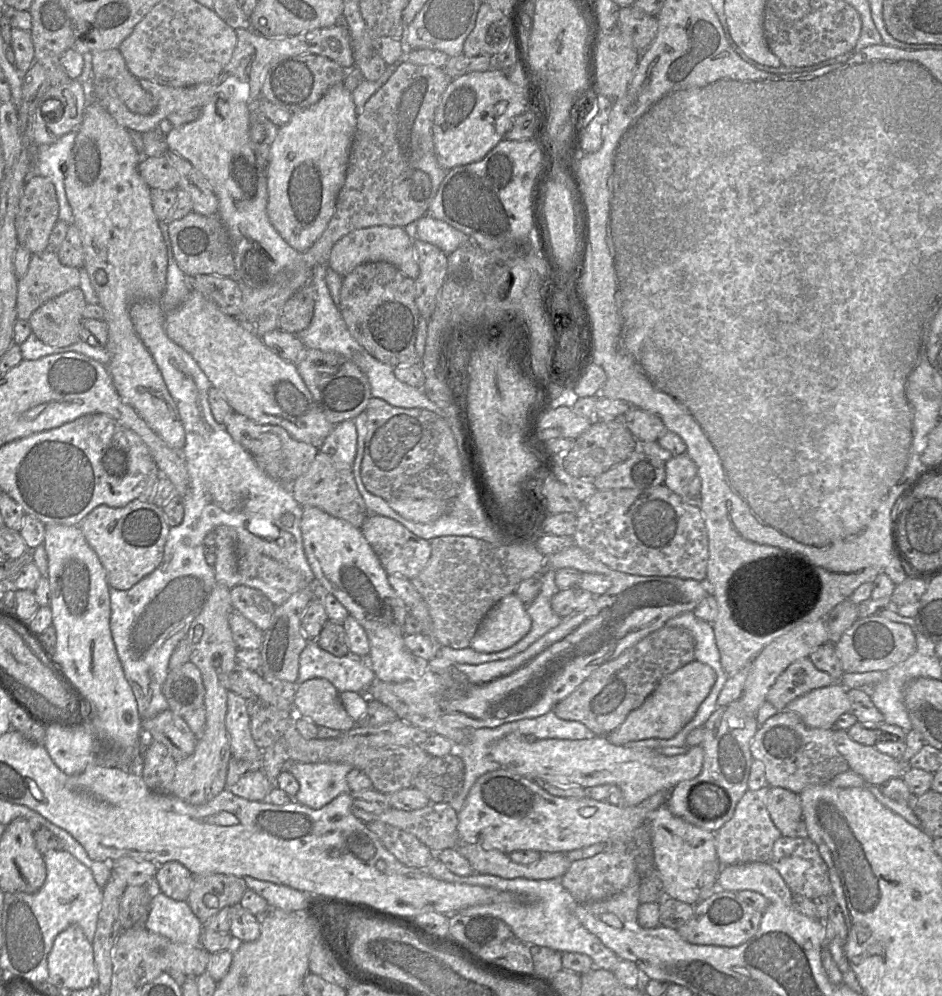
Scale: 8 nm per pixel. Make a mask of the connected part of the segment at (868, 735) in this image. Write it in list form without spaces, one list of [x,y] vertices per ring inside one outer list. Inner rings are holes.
[[[857,721],[846,731],[852,740],[866,746],[875,746],[879,742],[886,741],[903,742],[907,735],[901,727],[884,722],[864,724]]]

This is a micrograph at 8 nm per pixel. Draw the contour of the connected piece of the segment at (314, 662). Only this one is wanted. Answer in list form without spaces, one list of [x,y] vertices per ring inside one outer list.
[[[309,641],[299,657],[298,677],[295,684],[322,678],[331,682],[339,693],[353,691],[362,694],[375,679],[367,658],[351,652],[337,657],[323,650],[316,641]]]

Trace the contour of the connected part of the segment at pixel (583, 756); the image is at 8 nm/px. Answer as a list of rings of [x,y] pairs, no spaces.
[[[519,733],[509,734],[496,741],[490,748],[492,759],[504,769],[534,781],[545,781],[554,785],[581,786],[587,790],[592,787],[611,784],[619,787],[625,798],[625,805],[634,807],[659,791],[670,791],[678,783],[695,778],[700,774],[704,762],[704,751],[701,746],[689,747],[685,754],[665,756],[658,749],[633,749],[627,746],[616,746],[607,740],[607,736],[598,735],[583,740],[543,739],[524,736]]]

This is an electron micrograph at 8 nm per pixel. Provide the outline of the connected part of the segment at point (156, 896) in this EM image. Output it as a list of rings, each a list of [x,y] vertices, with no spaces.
[[[158,890],[153,891],[144,926],[173,942],[194,947],[200,946],[204,927],[187,901],[173,900]]]

